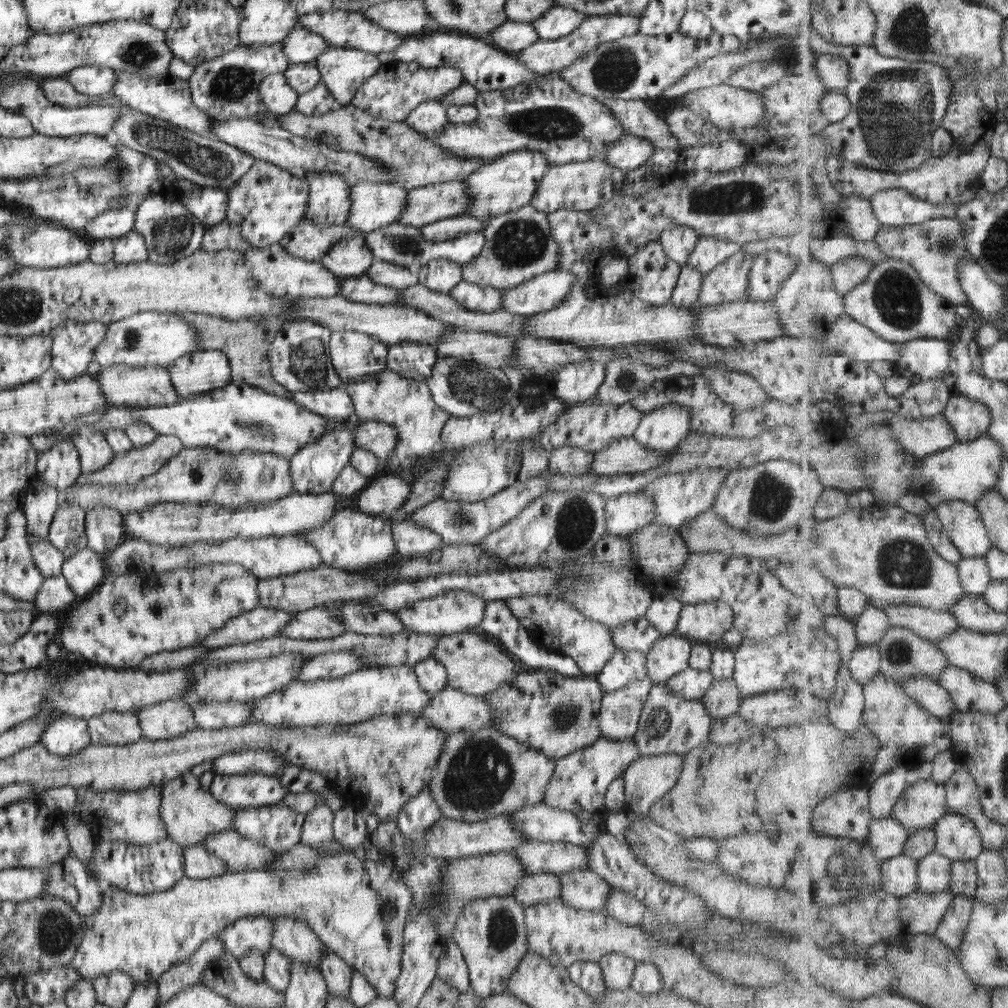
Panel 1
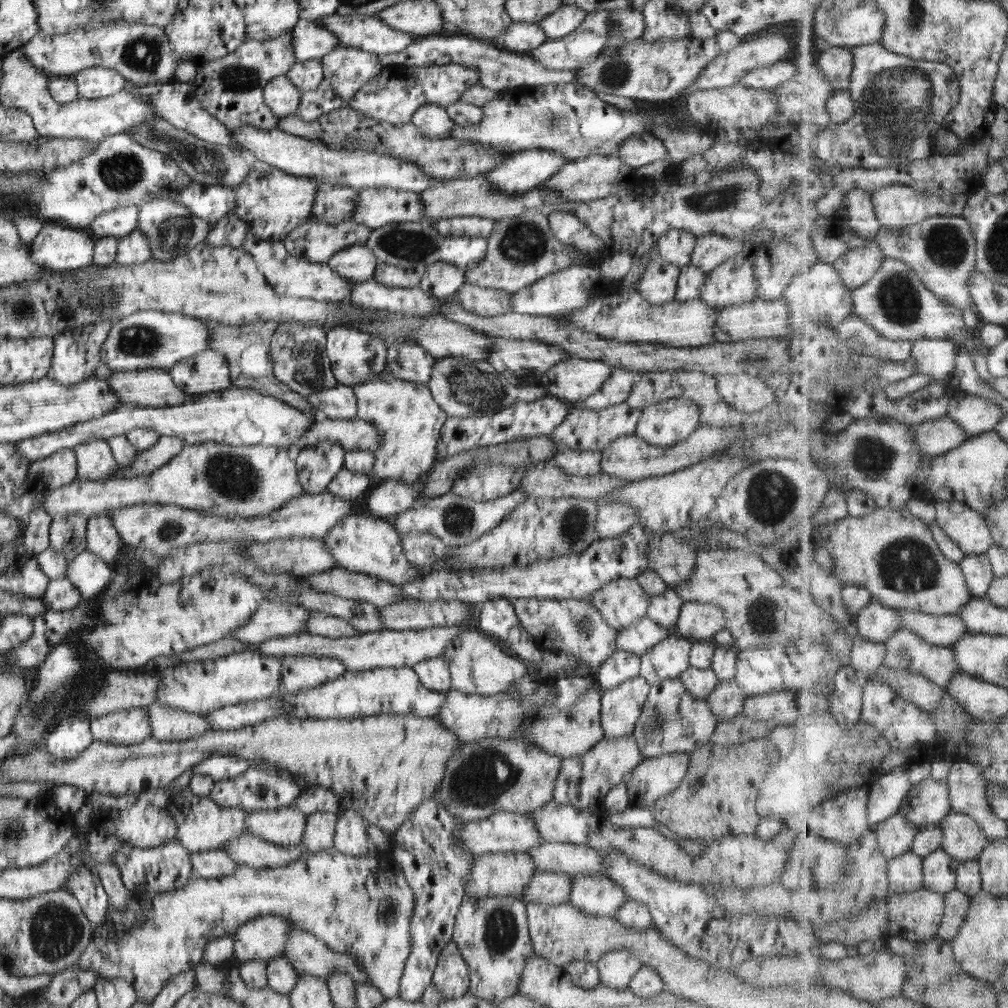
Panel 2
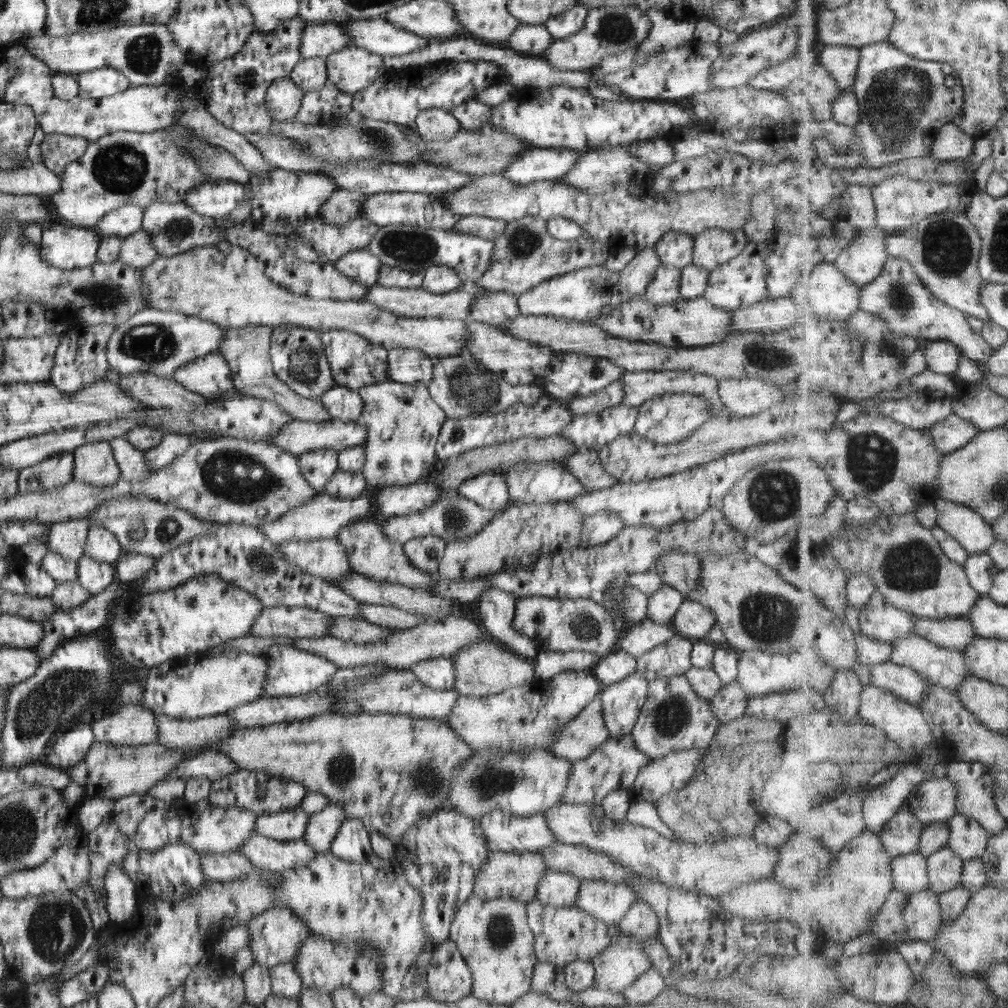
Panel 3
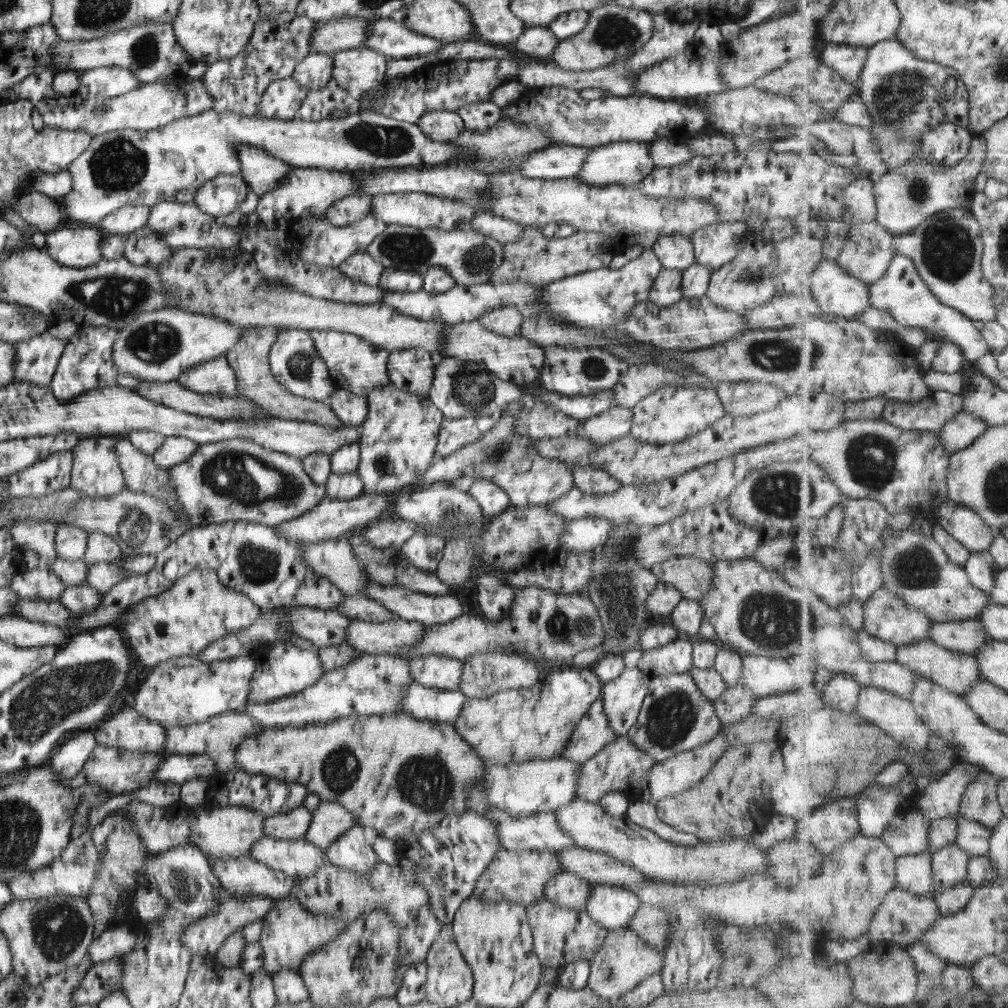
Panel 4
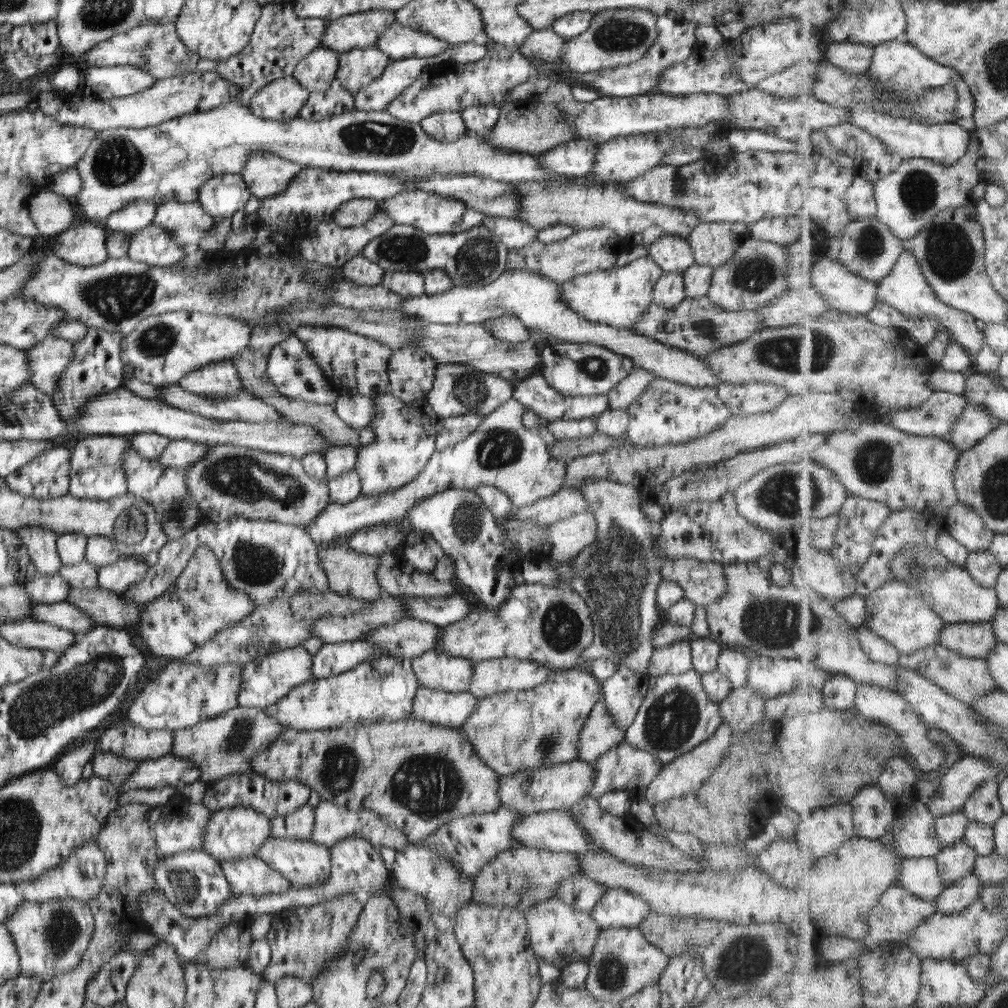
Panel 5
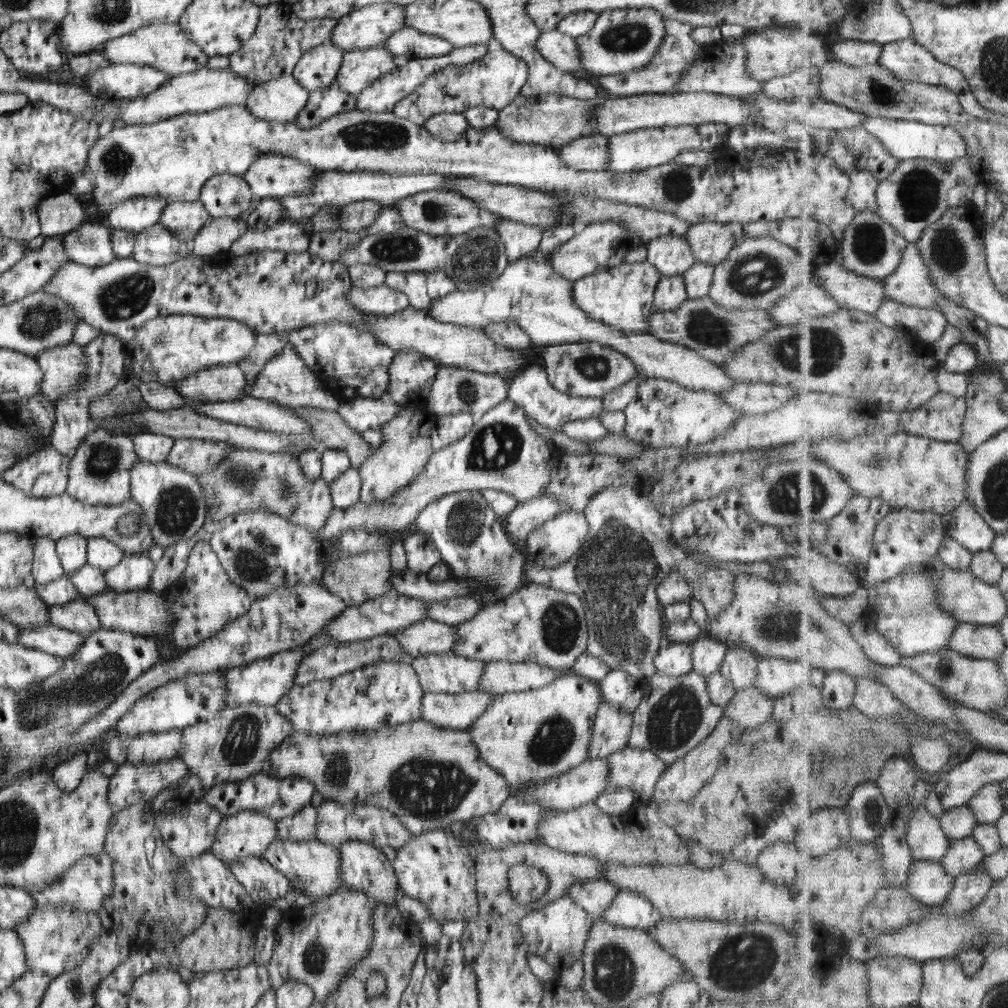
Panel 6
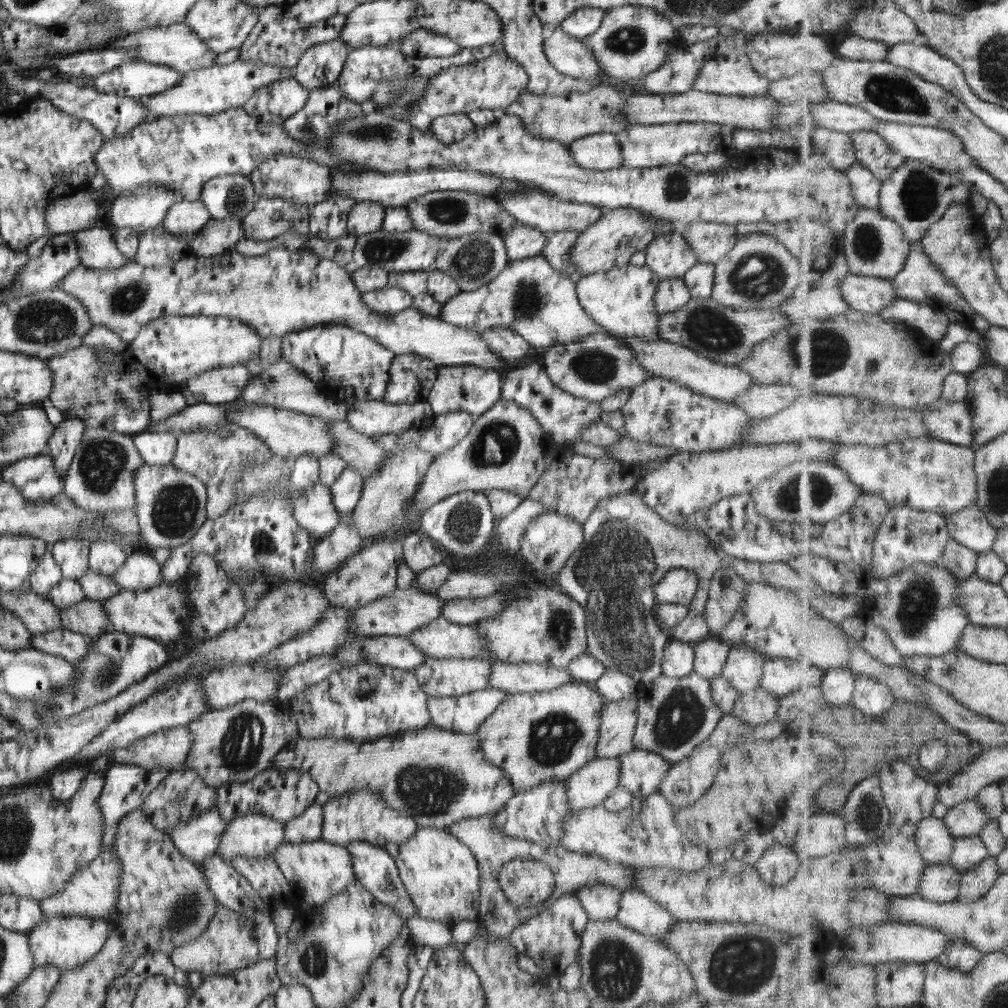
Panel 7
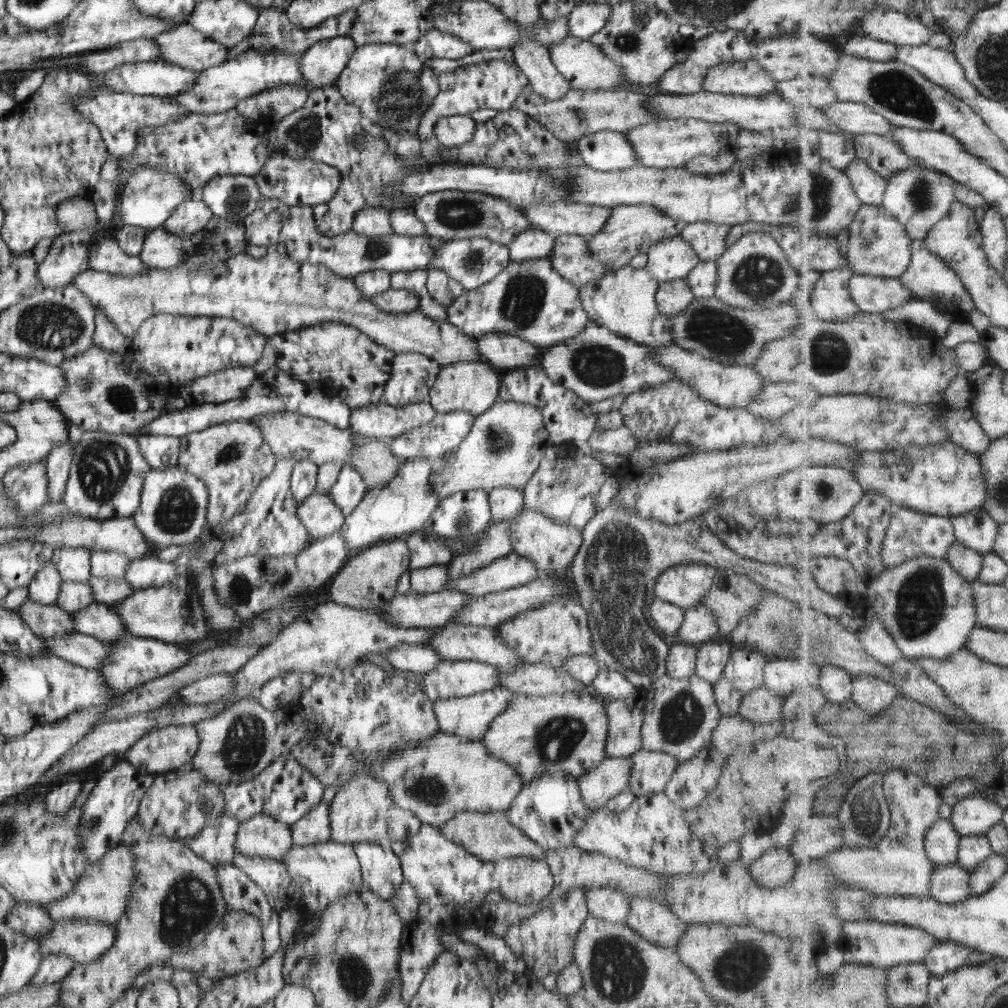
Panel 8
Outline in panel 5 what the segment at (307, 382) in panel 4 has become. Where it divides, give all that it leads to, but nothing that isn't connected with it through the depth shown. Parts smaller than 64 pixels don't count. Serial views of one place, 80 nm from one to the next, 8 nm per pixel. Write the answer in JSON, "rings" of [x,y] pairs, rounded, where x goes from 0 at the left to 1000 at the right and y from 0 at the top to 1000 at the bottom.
{"rings":[[[289,327],[287,334],[280,337],[275,343],[272,343],[266,351],[264,357],[264,377],[273,384],[273,388],[277,392],[291,396],[291,398],[299,398],[309,400],[311,402],[328,402],[332,400],[334,391],[328,388],[324,375],[318,369],[318,366],[307,355],[302,346],[302,341],[293,334],[293,329]]]}

